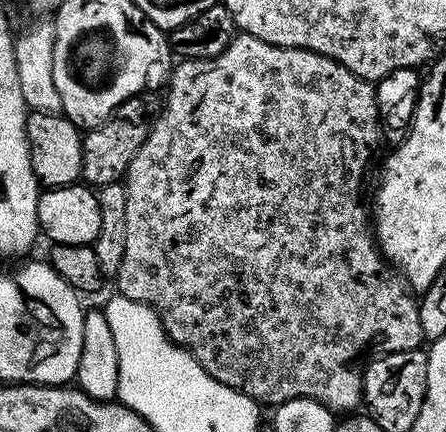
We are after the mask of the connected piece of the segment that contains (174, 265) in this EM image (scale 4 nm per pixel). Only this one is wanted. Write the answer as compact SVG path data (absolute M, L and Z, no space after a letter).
M244 32L234 36L219 56L186 58L176 64L169 78L165 111L151 122L143 148L135 152L135 160L131 160L123 179L127 192L127 248L115 279L116 293L157 311L170 342L184 346L215 380L254 398L258 404L276 408L287 400L314 398L334 412L356 411L356 406L360 407L363 402L363 374L353 365L364 356L368 346L378 346L381 354L420 350L423 346L418 299L406 286L404 278L381 257L371 233L367 206L365 210L361 203L361 181L365 178L369 157L377 141L383 138L374 83L355 76L355 72L343 68L343 64L333 58L310 50L267 44Z

